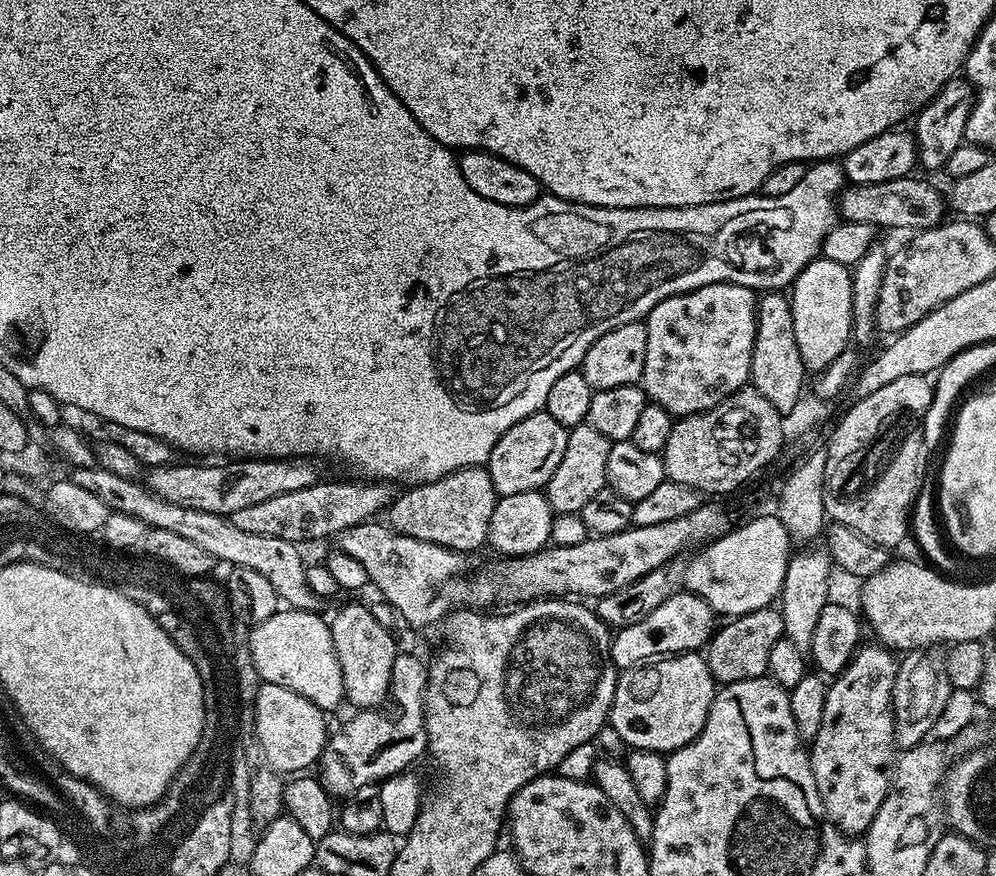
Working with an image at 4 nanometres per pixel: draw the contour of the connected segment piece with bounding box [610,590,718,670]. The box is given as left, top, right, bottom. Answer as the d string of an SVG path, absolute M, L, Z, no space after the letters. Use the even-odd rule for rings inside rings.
M681 590L666 598L662 606L650 610L646 618L619 629L612 638L610 659L617 669L627 670L657 658L682 652L696 652L711 640L717 624L717 617L706 601L690 591Z

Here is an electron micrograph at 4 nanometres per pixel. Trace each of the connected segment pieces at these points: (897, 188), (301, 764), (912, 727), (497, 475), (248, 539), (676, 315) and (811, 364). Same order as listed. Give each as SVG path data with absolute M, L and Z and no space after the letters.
M919 175L894 178L890 182L874 182L873 184L858 184L848 186L839 193L838 200L842 205L844 220L866 222L877 230L883 228L912 228L923 230L935 228L945 219L946 196L932 184L919 180Z
M261 683L256 696L256 728L259 751L268 766L279 774L300 774L311 769L308 767L324 755L330 739L330 727L324 716L325 709L314 706L302 694L286 690L286 686Z
M919 648L916 652L903 653L896 669L892 695L896 743L901 749L923 744L931 737L934 722L938 722L942 715L946 698L950 698L952 690L952 682L948 677L948 662L943 651Z
M543 410L510 426L510 430L498 438L494 450L490 450L486 465L497 497L541 491L550 482L554 470L558 470L558 462L562 462L567 437L568 429L562 426L562 422L550 418L550 414Z
M97 466L91 470L76 470L70 479L92 494L98 494L102 502L113 512L130 514L130 518L138 518L143 524L158 530L170 530L170 534L178 534L182 538L190 538L190 542L202 546L206 554L210 554L218 562L224 560L228 566L258 570L262 578L274 586L277 597L284 600L289 609L298 612L321 611L322 597L310 590L310 582L306 582L306 560L299 556L297 549L286 538L274 538L270 534L249 534L247 530L238 530L231 518L218 514L206 514L206 510L190 510L190 506L174 506L174 502L166 502L161 496L154 494L143 483L135 484L108 468Z
M711 284L683 296L660 300L646 317L646 366L642 377L645 397L679 418L705 412L728 396L735 396L739 388L749 383L752 375L757 303L758 296L753 289L737 284Z
M823 258L811 260L798 278L790 285L790 303L794 322L794 342L798 342L798 354L802 354L805 373L821 372L838 354L849 351L852 334L852 274L847 264L830 262Z

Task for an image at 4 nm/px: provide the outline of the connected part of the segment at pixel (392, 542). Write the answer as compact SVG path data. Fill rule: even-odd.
M384 522L350 526L336 535L334 544L342 554L357 559L366 570L371 587L376 587L400 611L401 618L410 627L439 625L457 607L460 575L468 568L469 557L465 553L398 534Z

